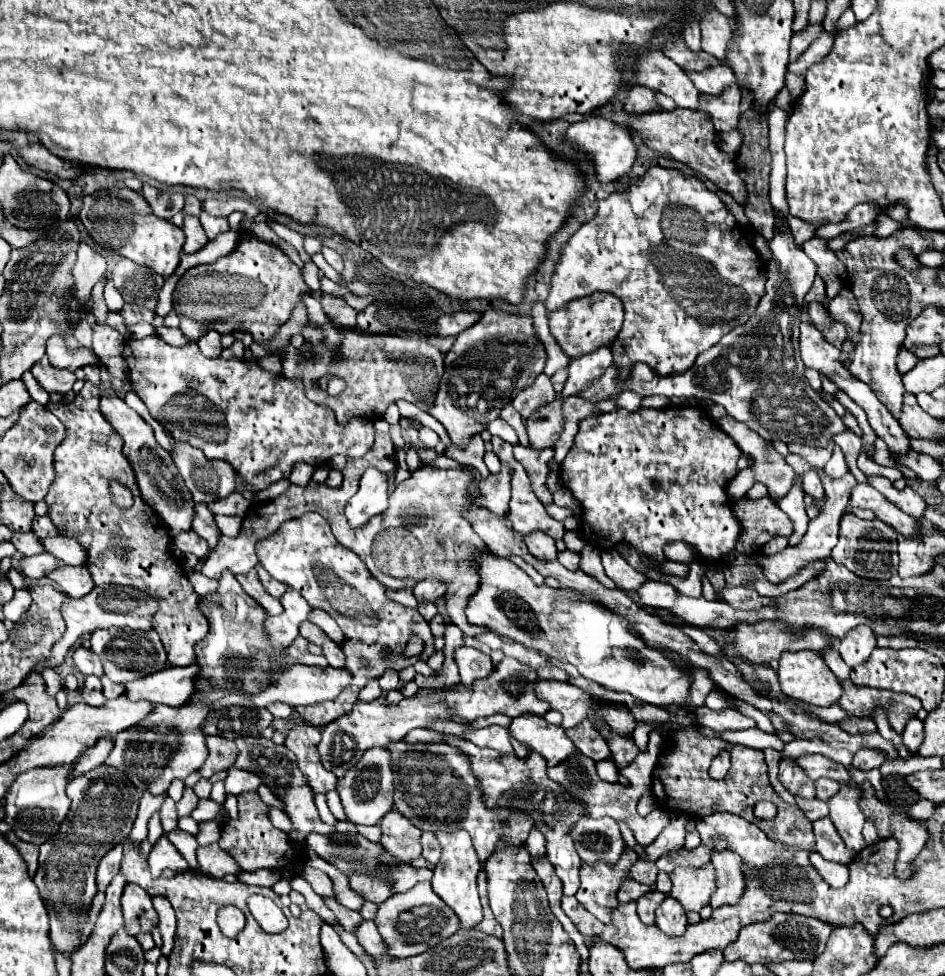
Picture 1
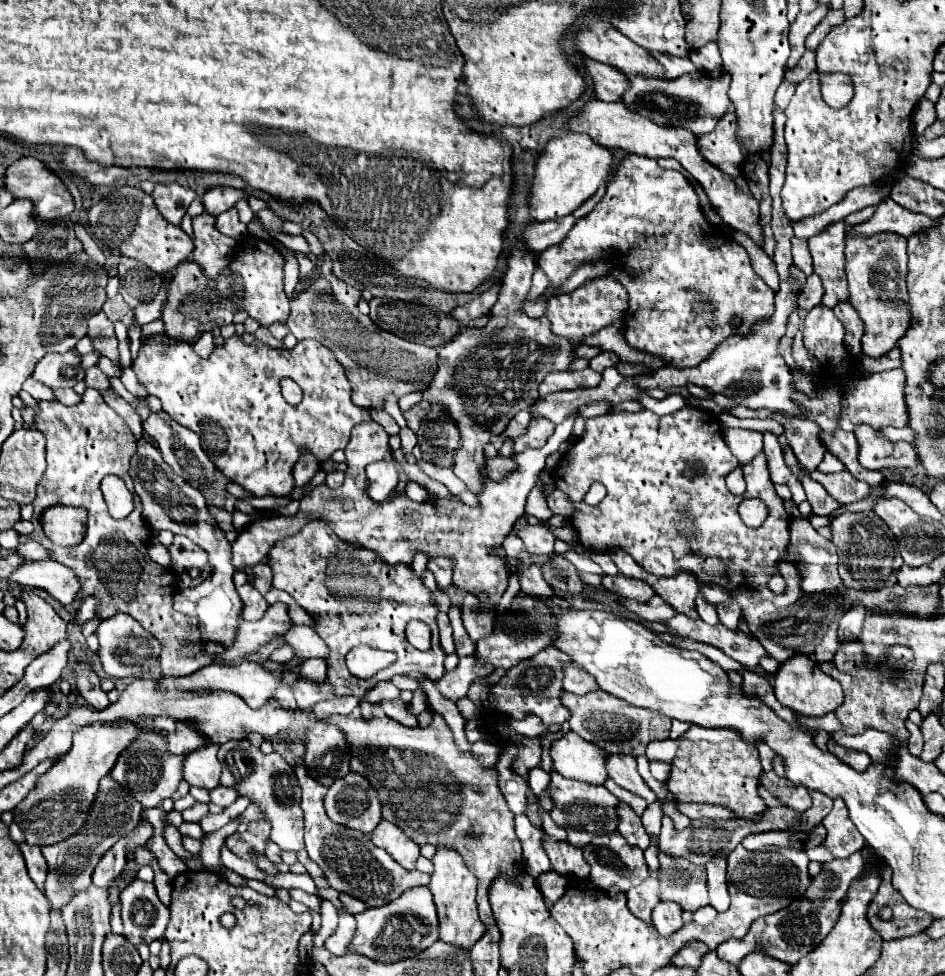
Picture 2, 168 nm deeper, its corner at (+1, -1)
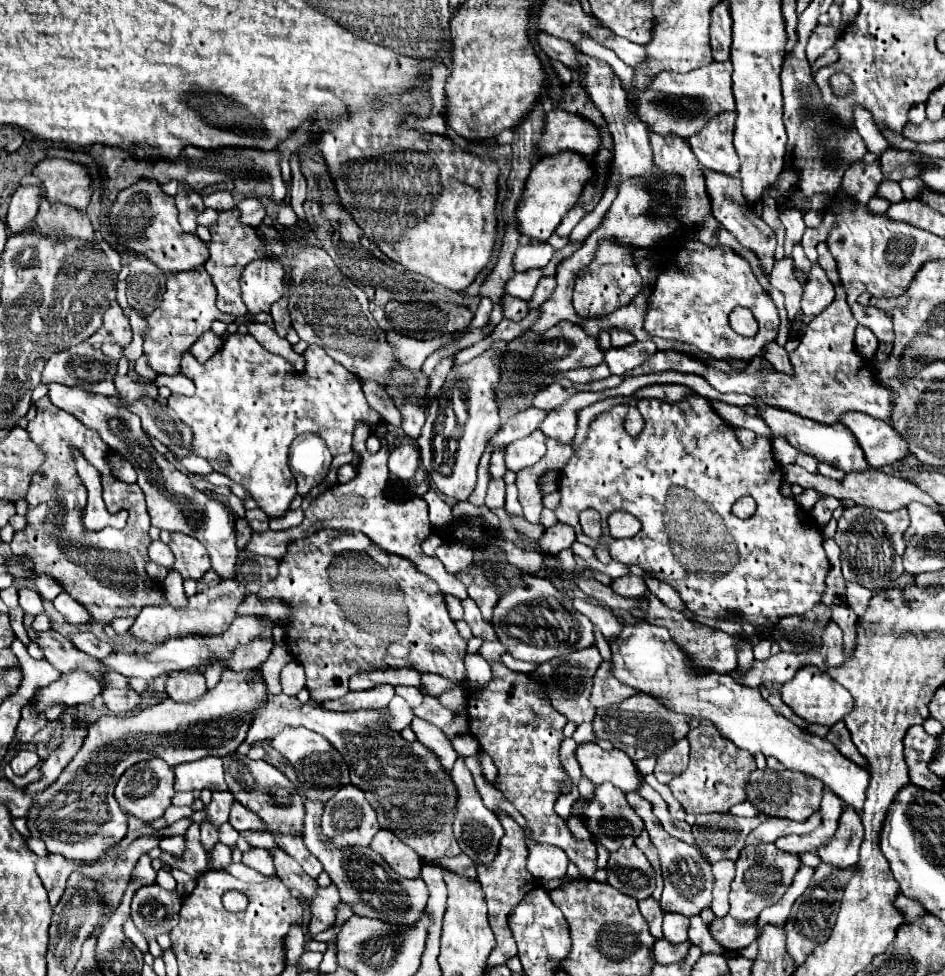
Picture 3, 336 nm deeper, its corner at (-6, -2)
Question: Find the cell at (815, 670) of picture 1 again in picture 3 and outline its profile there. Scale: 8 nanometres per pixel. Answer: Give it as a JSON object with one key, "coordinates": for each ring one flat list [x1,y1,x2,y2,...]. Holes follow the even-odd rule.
{"coordinates":[[803,668,803,672,797,672,791,684,783,684,781,700,805,722,821,724,821,726,833,726,835,722,843,720,853,708,851,692,843,688,839,682,831,680,827,672,819,672,819,668]]}

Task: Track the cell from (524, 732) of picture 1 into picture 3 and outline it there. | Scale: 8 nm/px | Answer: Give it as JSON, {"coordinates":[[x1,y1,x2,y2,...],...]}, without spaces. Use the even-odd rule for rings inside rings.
{"coordinates":[[587,742,577,748,577,760,583,776,595,784,611,782,623,792,637,792,641,786,641,774,635,762,621,750,603,750,601,746]]}

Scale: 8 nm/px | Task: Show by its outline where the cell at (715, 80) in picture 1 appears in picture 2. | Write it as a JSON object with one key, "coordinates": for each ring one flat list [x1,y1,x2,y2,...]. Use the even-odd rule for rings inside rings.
{"coordinates":[[656,55,656,59,660,59,660,63,664,63,664,69,668,71,668,79,678,79,682,75,696,71,696,67,690,59,680,59,674,55]]}

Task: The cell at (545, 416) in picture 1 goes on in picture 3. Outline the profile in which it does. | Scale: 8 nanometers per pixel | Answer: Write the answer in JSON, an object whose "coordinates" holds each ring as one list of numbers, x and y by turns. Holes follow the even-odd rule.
{"coordinates":[[535,430,531,436,523,438,523,440,515,440,509,446,505,446,505,464,509,470,519,472,521,468,533,466,535,462,539,462,545,454,545,440,547,436,543,436,543,432]]}

